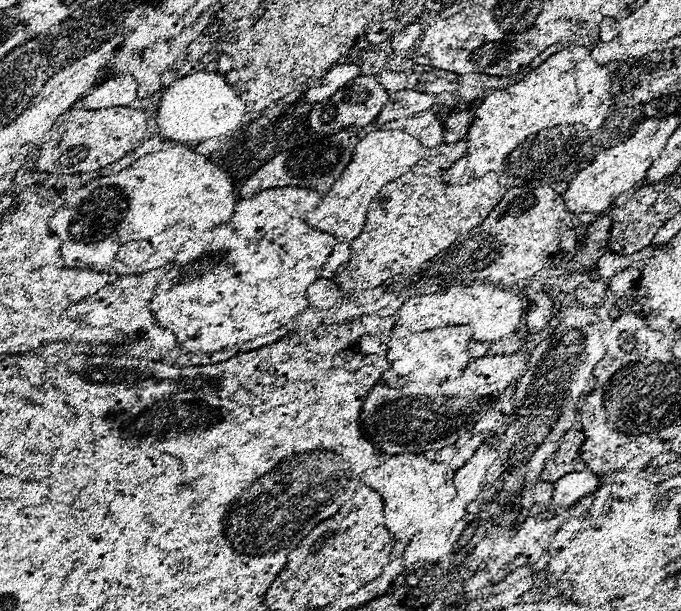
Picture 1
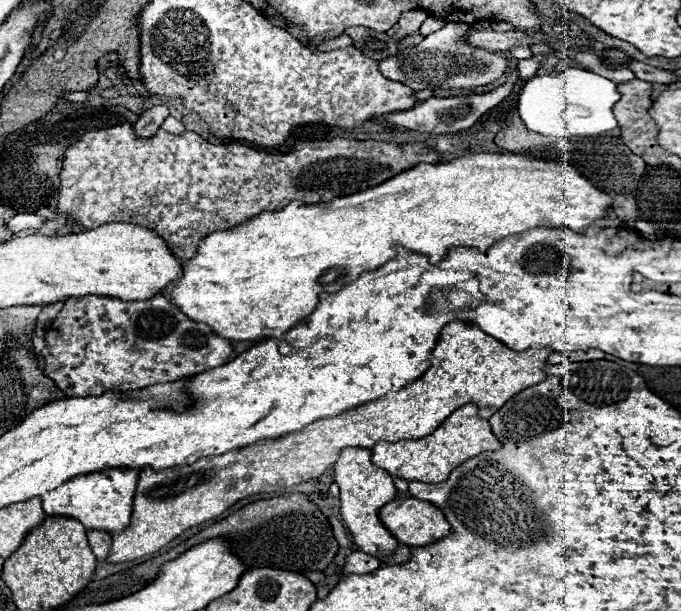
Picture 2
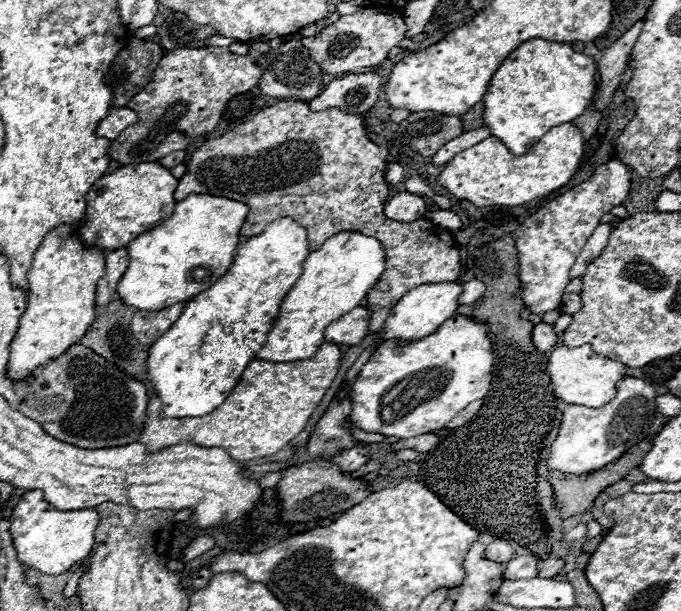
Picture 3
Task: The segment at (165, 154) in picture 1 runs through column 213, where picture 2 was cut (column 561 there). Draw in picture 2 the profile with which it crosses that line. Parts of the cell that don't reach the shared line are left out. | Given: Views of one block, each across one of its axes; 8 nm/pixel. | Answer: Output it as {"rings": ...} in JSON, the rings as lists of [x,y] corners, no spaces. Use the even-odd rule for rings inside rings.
{"rings":[[[472,154],[472,156],[464,156],[464,158],[456,158],[450,162],[442,162],[442,164],[418,164],[394,178],[390,178],[390,182],[382,182],[382,186],[374,186],[370,190],[358,192],[358,194],[350,194],[350,196],[340,196],[334,198],[330,202],[322,202],[322,204],[304,204],[304,202],[290,202],[284,210],[280,212],[262,212],[254,218],[250,218],[248,222],[244,222],[242,226],[238,226],[238,230],[218,230],[210,236],[206,236],[200,246],[198,246],[198,254],[192,260],[184,260],[182,262],[182,278],[178,282],[174,282],[172,286],[168,286],[168,294],[170,300],[174,304],[178,304],[178,308],[194,322],[202,322],[208,324],[218,336],[222,338],[230,338],[230,340],[262,340],[262,338],[282,338],[292,326],[296,326],[302,318],[310,316],[318,304],[318,294],[328,292],[334,294],[338,290],[342,290],[342,286],[354,282],[362,272],[368,270],[376,270],[378,266],[384,266],[386,262],[396,258],[396,248],[394,246],[402,246],[408,248],[416,254],[424,254],[428,256],[428,260],[432,264],[438,264],[440,260],[446,258],[448,250],[452,246],[464,246],[464,248],[478,248],[480,252],[486,252],[494,242],[500,242],[506,236],[514,236],[520,232],[526,232],[530,228],[538,228],[538,226],[548,226],[548,228],[570,228],[576,234],[582,234],[588,226],[600,222],[602,218],[606,218],[606,212],[612,208],[612,198],[608,194],[604,194],[602,190],[598,190],[588,178],[584,178],[574,166],[570,164],[560,164],[560,162],[546,162],[546,160],[538,160],[532,158],[530,154]]]}

